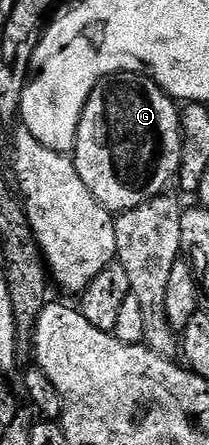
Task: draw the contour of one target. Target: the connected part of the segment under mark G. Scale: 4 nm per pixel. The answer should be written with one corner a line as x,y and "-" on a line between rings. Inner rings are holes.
117,72
114,76
105,77
104,80
100,80
97,83
95,90
91,90
91,94
87,98
85,109
79,122
79,130
77,131
77,145
73,147
71,155
74,166
79,170
79,178
83,178
83,183
86,184
87,190
91,190
91,194
95,194
98,202
109,209
110,212
120,214
139,206
143,202
147,202
153,195
162,191
161,183
164,180
172,181
176,177
177,169
181,167
181,114
178,101
166,94
155,81
150,80
144,74

